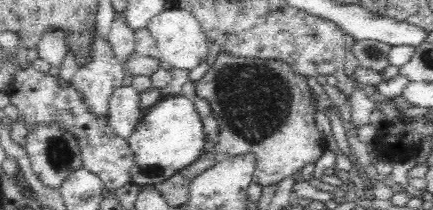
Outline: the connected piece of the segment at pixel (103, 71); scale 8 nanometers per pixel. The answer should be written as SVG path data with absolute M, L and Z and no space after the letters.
M96 34L93 49L93 61L88 67L80 67L70 81L73 90L78 92L84 107L93 116L93 120L105 122L108 125L110 122L110 100L113 93L122 87L125 72L122 71L122 65L116 61L109 43L100 35Z

